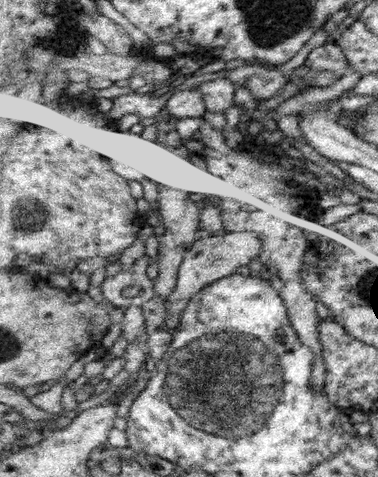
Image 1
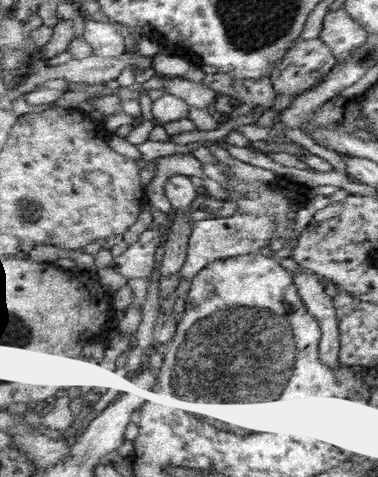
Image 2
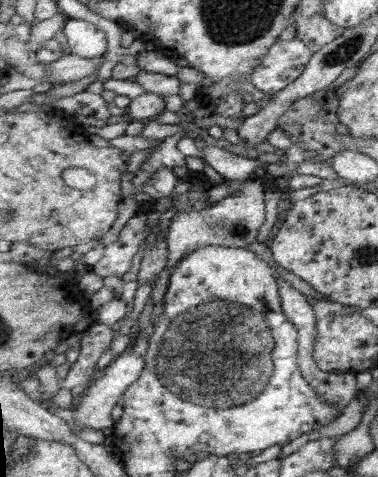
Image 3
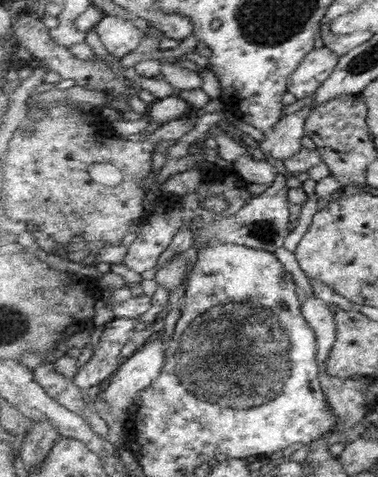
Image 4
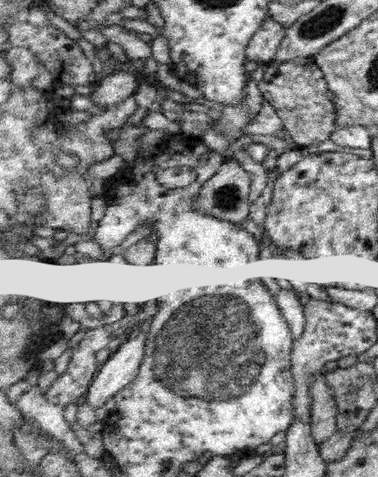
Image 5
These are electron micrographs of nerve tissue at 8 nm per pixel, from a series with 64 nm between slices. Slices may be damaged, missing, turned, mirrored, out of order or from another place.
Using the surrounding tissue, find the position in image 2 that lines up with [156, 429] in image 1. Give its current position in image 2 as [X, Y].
[166, 432]

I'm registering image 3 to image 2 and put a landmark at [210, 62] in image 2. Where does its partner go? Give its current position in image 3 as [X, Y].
[189, 57]

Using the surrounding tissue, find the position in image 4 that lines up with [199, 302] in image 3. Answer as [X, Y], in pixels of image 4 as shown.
[220, 303]

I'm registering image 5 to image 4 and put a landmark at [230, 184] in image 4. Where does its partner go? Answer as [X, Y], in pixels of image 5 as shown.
[191, 156]

